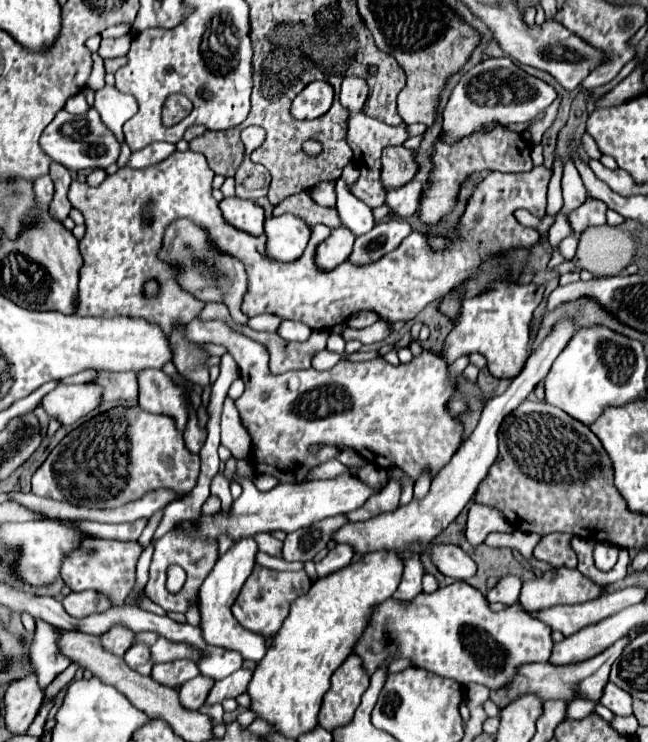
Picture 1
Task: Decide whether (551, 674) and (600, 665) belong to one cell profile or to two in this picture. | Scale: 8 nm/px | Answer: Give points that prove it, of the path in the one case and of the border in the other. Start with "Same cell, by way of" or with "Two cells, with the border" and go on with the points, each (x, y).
Same cell, by way of (575, 671)

